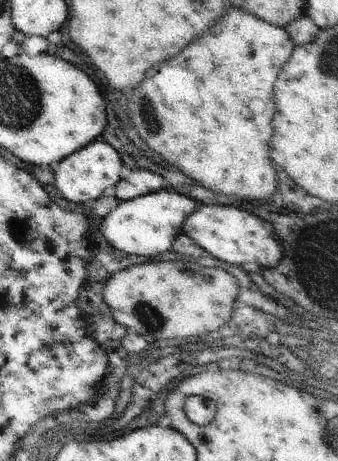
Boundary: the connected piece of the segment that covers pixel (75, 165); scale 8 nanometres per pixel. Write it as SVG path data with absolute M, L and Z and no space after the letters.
M103 139L90 143L87 147L72 153L58 165L54 166L56 190L62 198L72 203L96 202L101 196L111 192L120 182L122 167L125 164L121 155Z

